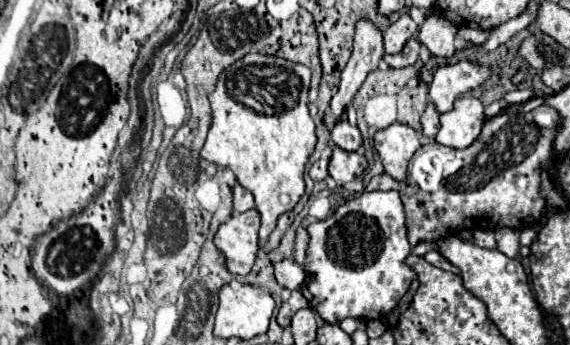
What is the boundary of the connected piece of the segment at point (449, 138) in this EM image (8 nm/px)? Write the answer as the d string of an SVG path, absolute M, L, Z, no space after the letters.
M462 96L450 112L440 114L440 132L436 142L448 148L468 148L482 130L484 104L474 96Z

